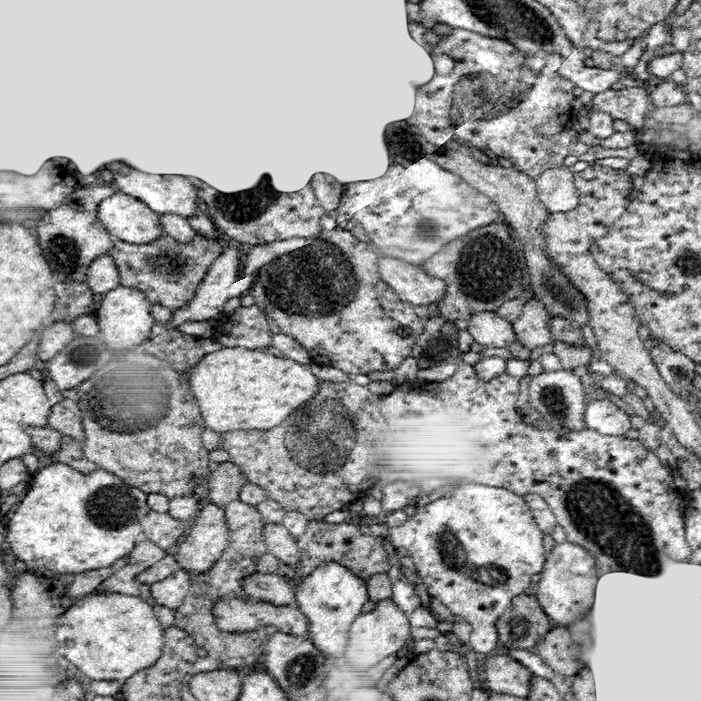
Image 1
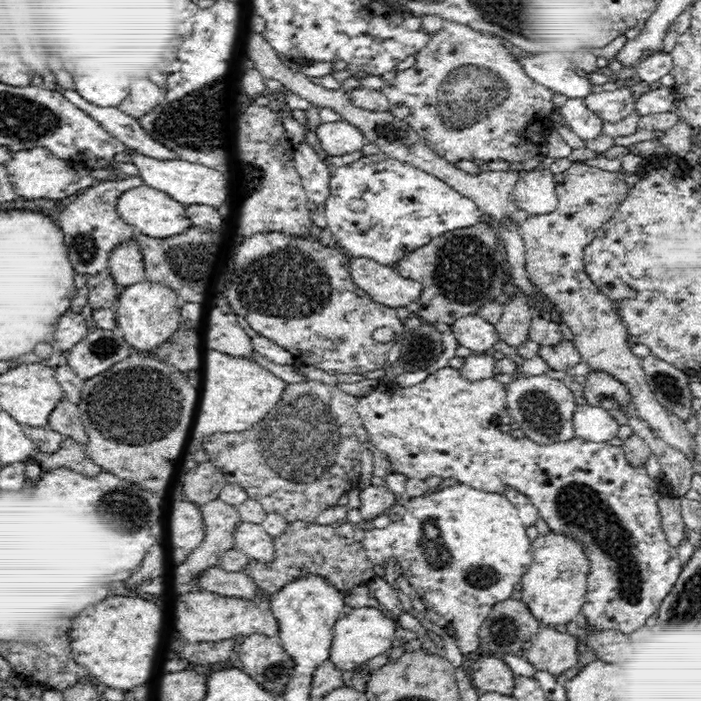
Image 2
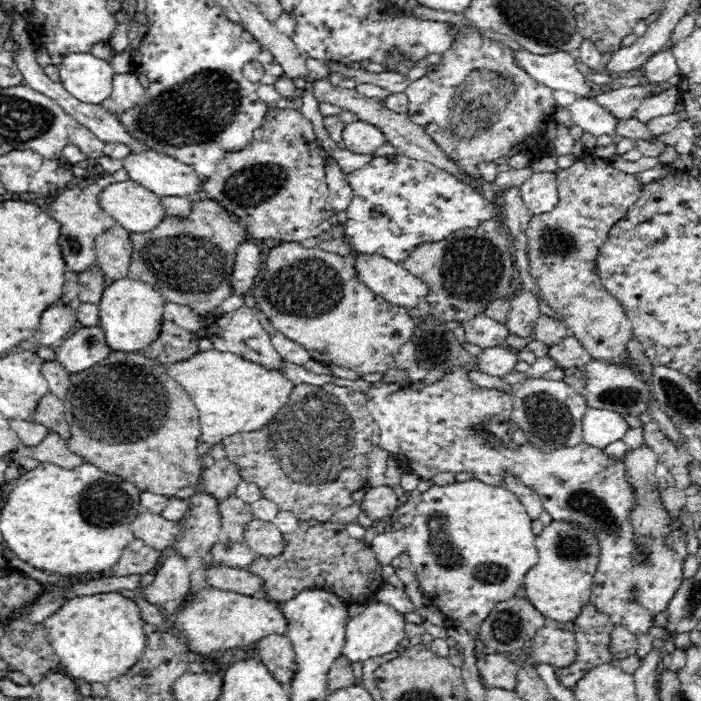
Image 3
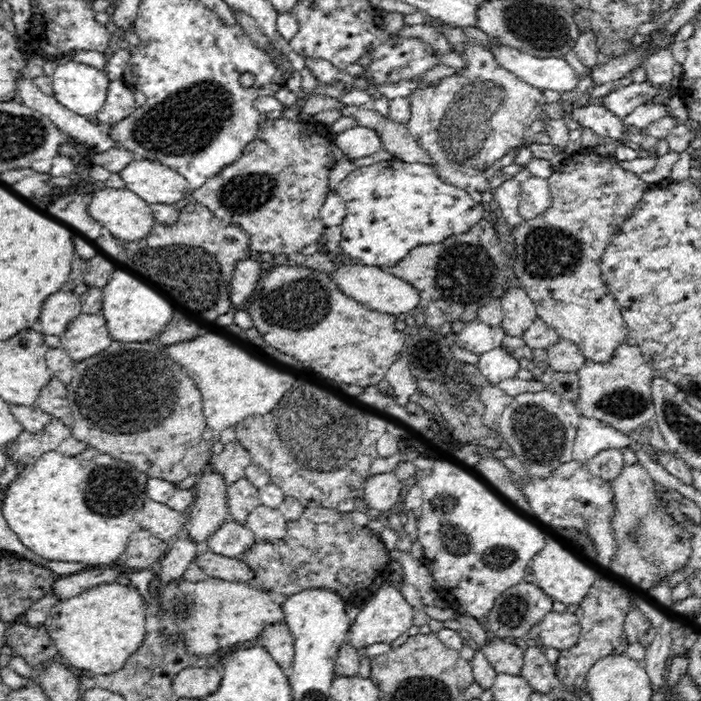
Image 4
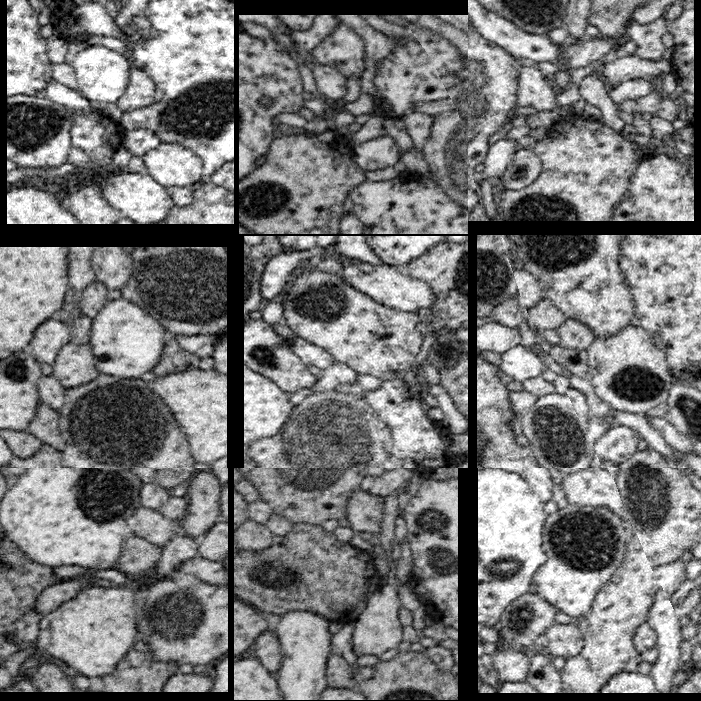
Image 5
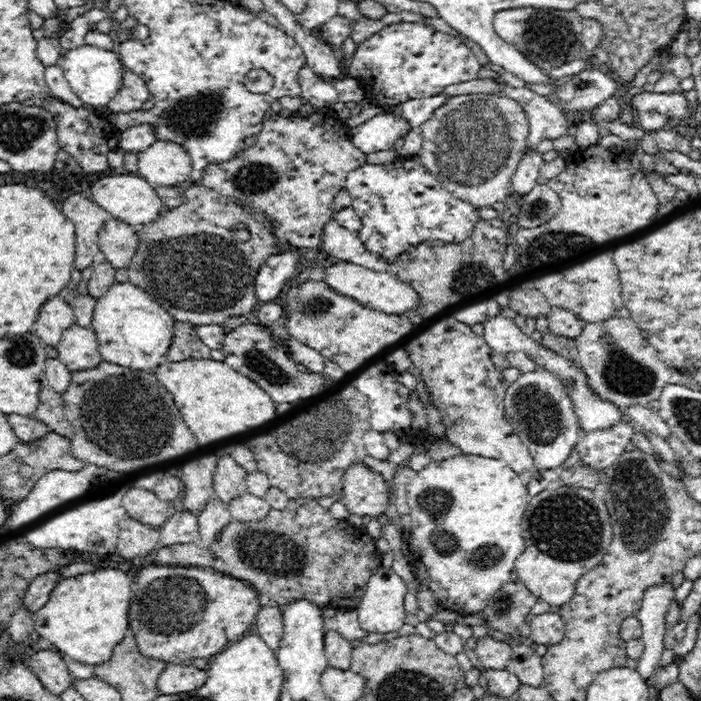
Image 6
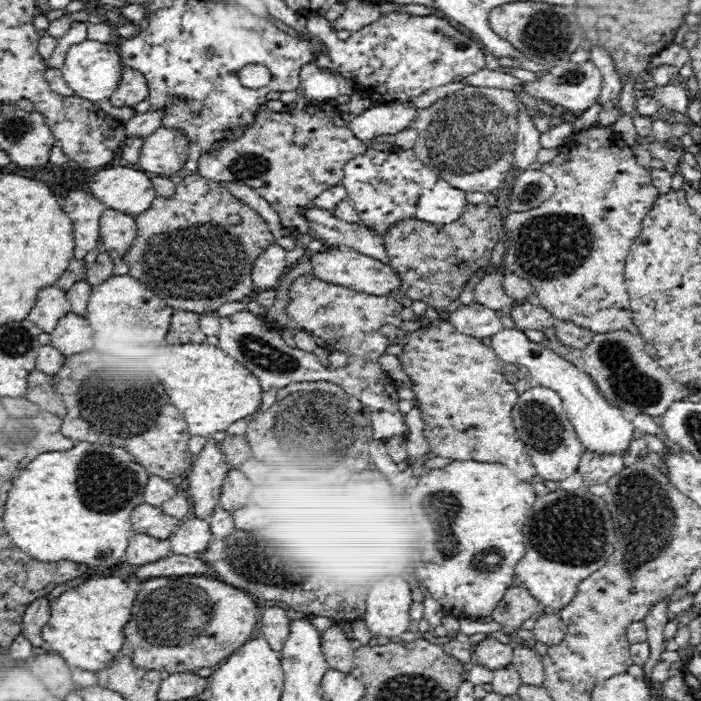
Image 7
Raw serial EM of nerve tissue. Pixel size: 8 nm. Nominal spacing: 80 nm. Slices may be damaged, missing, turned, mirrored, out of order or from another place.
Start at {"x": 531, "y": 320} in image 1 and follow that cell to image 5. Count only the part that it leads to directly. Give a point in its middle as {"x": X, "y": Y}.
{"x": 528, "y": 291}

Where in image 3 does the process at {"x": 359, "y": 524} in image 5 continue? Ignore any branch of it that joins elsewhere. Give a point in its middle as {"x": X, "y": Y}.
{"x": 379, "y": 503}

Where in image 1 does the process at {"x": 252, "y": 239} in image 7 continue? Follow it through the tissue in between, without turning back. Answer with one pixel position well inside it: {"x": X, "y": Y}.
{"x": 165, "y": 272}

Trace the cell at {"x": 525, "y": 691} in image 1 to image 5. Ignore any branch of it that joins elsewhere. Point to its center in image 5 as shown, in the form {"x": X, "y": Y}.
{"x": 511, "y": 666}

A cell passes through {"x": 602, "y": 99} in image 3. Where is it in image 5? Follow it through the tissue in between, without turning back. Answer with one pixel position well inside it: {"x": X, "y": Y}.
{"x": 612, "y": 74}

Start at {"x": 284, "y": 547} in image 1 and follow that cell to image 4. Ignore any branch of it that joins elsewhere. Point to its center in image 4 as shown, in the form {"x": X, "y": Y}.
{"x": 268, "y": 524}

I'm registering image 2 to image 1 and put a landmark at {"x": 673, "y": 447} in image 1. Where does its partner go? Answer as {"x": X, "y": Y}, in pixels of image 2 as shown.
{"x": 660, "y": 452}

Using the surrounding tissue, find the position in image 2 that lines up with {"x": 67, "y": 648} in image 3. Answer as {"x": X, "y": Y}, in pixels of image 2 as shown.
{"x": 90, "y": 651}

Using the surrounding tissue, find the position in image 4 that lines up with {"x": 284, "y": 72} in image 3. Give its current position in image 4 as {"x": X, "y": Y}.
{"x": 279, "y": 80}

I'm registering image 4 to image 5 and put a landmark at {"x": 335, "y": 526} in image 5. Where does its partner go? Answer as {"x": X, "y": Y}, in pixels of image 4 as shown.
{"x": 347, "y": 506}

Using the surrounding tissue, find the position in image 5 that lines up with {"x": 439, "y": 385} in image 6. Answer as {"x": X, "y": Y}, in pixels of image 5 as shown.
{"x": 459, "y": 409}

